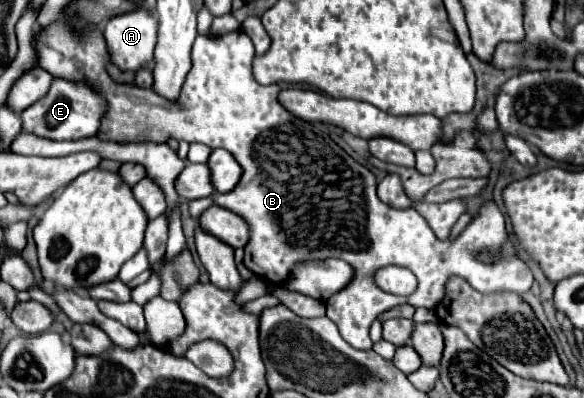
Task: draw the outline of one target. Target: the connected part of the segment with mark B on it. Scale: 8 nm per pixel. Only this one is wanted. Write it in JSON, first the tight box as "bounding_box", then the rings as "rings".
{"bounding_box":[35,21,533,349],"rings":[[[58,21],[41,31],[35,33],[35,47],[39,67],[49,71],[53,77],[67,79],[73,83],[87,83],[93,87],[95,93],[99,93],[105,103],[107,111],[101,119],[99,139],[101,141],[115,141],[115,143],[167,143],[169,139],[187,141],[187,143],[205,143],[205,145],[217,145],[227,149],[235,159],[239,159],[239,165],[243,167],[243,179],[239,181],[239,187],[231,193],[219,193],[215,195],[215,203],[221,207],[227,207],[229,211],[235,211],[243,219],[249,221],[251,227],[251,239],[245,247],[245,265],[271,283],[275,287],[275,297],[283,301],[293,313],[301,317],[319,317],[323,315],[323,303],[315,301],[311,297],[303,297],[299,293],[291,293],[283,287],[283,281],[291,273],[291,267],[297,261],[305,259],[327,259],[337,257],[347,261],[355,271],[355,280],[347,283],[341,291],[331,295],[325,301],[327,317],[337,325],[341,337],[355,349],[372,349],[373,342],[369,336],[370,327],[378,316],[383,313],[383,307],[399,305],[399,295],[383,293],[375,285],[375,271],[385,265],[401,265],[415,273],[417,277],[417,289],[409,297],[405,297],[405,303],[413,307],[427,307],[433,309],[439,299],[443,297],[445,283],[451,275],[459,275],[465,281],[471,283],[473,289],[481,293],[491,291],[515,291],[525,293],[533,285],[533,273],[529,265],[523,259],[517,257],[501,257],[487,265],[479,261],[479,253],[485,249],[498,256],[499,248],[507,239],[506,221],[495,203],[485,203],[479,211],[479,215],[473,217],[473,221],[467,225],[467,229],[451,243],[451,241],[437,241],[435,233],[427,225],[427,221],[419,215],[415,209],[395,209],[377,197],[377,183],[375,175],[361,163],[357,163],[349,153],[345,153],[327,133],[327,129],[321,123],[309,123],[293,113],[289,113],[279,103],[279,85],[259,85],[251,75],[251,61],[255,57],[255,47],[251,39],[241,31],[231,31],[225,35],[197,35],[193,49],[191,49],[191,61],[193,67],[187,73],[187,79],[181,87],[179,99],[169,101],[161,97],[155,91],[137,87],[137,85],[125,85],[115,83],[105,69],[110,62],[109,53],[103,33],[98,27],[86,27],[78,32],[67,23]]]}

